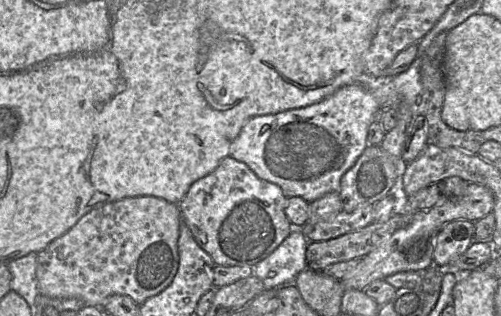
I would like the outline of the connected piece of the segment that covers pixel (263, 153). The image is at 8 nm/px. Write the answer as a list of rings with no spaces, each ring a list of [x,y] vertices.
[[[416,57],[406,71],[394,77],[368,78],[363,83],[344,86],[318,103],[276,114],[254,116],[243,125],[238,137],[232,142],[230,156],[245,163],[260,179],[278,185],[287,198],[301,197],[311,203],[327,193],[340,193],[343,175],[354,166],[369,145],[368,129],[374,122],[373,114],[377,109],[394,107],[399,112],[399,104],[406,104],[411,108],[413,116],[425,116],[421,65],[422,57]]]

